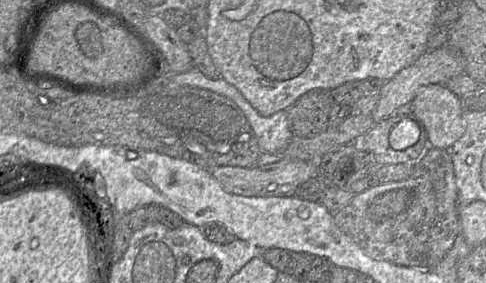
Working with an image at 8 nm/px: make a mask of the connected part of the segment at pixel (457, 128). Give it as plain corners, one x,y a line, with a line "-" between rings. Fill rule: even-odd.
428,84
420,87
411,103
413,114
423,123
432,148
449,149
464,134
462,100
445,84

